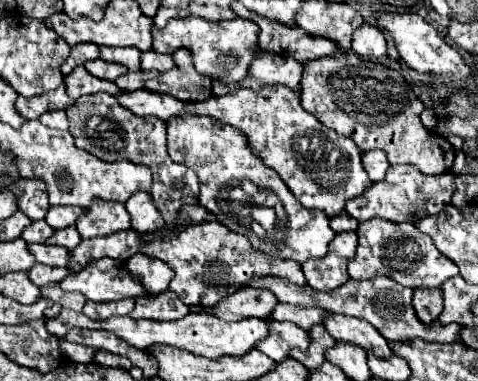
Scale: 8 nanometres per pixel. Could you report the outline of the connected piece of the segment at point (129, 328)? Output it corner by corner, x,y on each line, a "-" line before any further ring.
62,310
58,316
54,318
46,318
46,330
52,336
64,338
66,332
70,328
90,328
90,330
108,330
114,332
116,336
120,336
122,340
126,340
130,346
138,348
138,350
148,350
152,346
158,344
166,344
166,346
176,346
176,348
184,348
192,354
200,354
206,358
220,358
220,356
242,356
248,350
254,348
256,342
264,340
268,336
268,326
264,320
258,318
244,318
240,322
224,322
216,316
210,314
198,314
198,312
190,312
186,314
182,320
172,320
172,322
158,322
158,320
134,320
130,316
112,316
108,320
92,320
82,312
74,312
74,310

